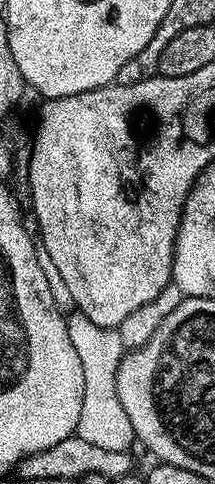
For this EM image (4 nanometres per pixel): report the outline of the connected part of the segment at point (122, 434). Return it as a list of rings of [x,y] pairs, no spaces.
[[[72,312],[67,315],[70,340],[78,360],[82,360],[84,391],[82,392],[82,412],[76,425],[76,434],[97,448],[106,448],[109,452],[131,451],[137,441],[130,416],[126,414],[123,400],[119,396],[119,370],[126,350],[111,330],[103,330],[94,324],[85,314]]]

